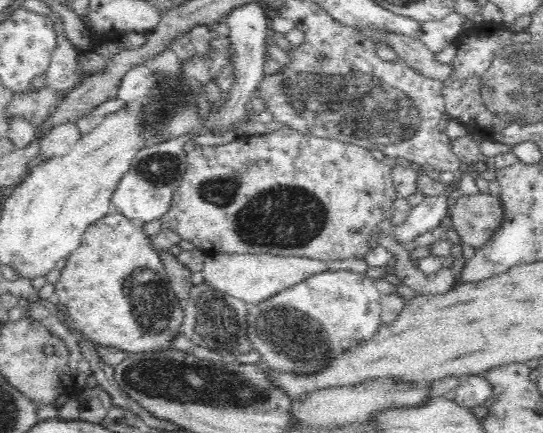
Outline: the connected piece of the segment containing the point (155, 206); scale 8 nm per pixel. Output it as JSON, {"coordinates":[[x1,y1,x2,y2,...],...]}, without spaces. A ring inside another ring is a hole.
{"coordinates":[[212,126,206,130,200,130,196,134,184,134,180,138,166,140,162,144,140,149,134,156,128,172,121,176,116,190,113,192,111,204,113,210,124,215,130,220,138,218,143,222,161,219,162,215,169,209,172,193,177,189,187,170,187,153,183,146,186,141,198,135,212,133]]}

